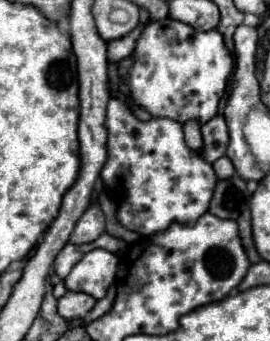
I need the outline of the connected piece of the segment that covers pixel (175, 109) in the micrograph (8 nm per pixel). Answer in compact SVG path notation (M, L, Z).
M166 17L144 25L136 39L126 85L130 87L134 103L152 117L168 117L182 125L196 119L204 125L218 113L218 103L226 91L232 69L234 57L218 29L194 31L194 27L186 23Z

